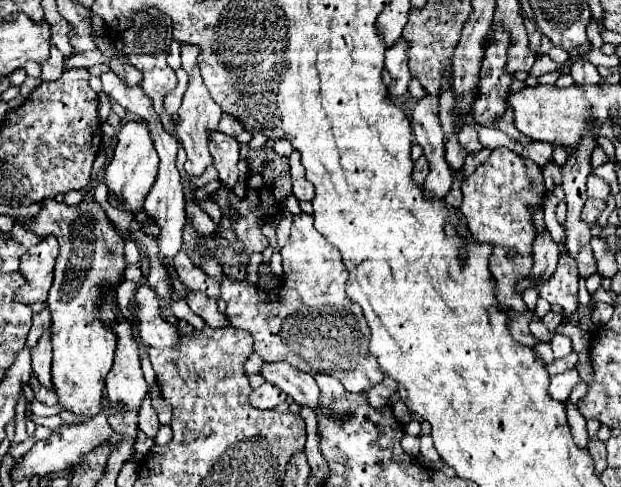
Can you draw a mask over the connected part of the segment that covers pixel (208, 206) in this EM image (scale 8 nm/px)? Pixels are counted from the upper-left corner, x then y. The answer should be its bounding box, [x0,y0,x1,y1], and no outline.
[192,189,223,225]

